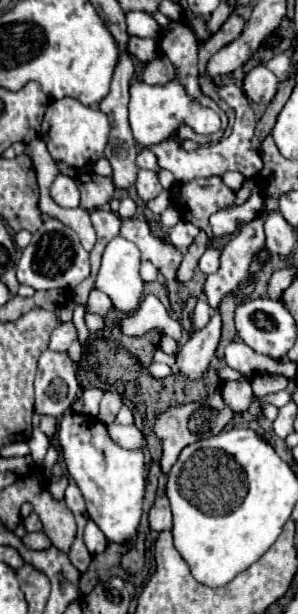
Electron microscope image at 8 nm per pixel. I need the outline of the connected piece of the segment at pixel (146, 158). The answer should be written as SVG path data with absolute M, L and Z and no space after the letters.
M141 149L139 155L137 155L137 167L139 169L149 169L149 171L159 171L159 165L157 165L157 159L155 155L149 151L149 149Z

